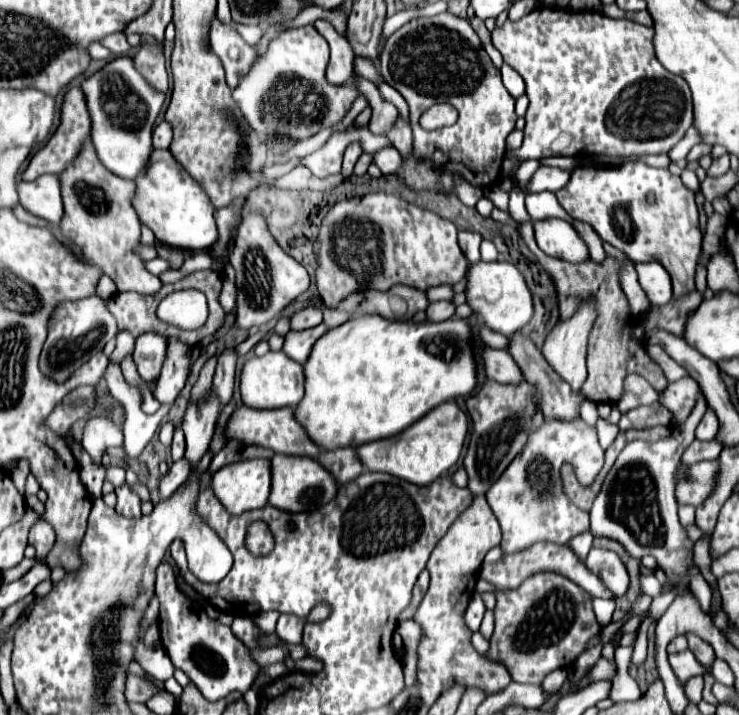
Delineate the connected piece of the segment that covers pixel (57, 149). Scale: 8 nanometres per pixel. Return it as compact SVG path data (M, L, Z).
M70 88L64 94L62 100L62 108L60 108L60 124L56 128L56 132L52 134L52 138L32 156L28 168L22 172L22 180L36 180L42 174L60 174L82 150L84 138L90 136L90 114L86 108L86 100L80 88Z

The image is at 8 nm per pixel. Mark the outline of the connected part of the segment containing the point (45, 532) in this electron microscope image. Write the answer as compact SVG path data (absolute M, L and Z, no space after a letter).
M40 520L40 522L36 522L36 524L32 526L28 544L36 548L36 558L44 558L44 556L50 552L52 544L54 544L54 538L56 538L56 536L54 536L54 530L50 528L50 524L46 524L46 522Z

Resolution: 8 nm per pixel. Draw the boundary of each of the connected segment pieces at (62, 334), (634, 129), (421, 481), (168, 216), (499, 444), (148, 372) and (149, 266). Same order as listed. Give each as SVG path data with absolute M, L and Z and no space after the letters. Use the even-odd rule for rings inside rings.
M90 296L74 302L62 302L48 326L48 340L44 344L42 356L40 356L40 368L46 376L50 376L56 382L64 382L70 378L70 374L84 362L90 360L92 352L98 352L108 342L108 334L116 332L118 326L114 316L110 316L110 310L106 308L106 300L100 296Z
M540 6L536 10L532 10L528 16L512 22L506 20L500 28L496 28L492 32L492 44L500 50L500 54L504 56L504 62L508 66L512 66L526 82L526 96L530 98L530 106L526 112L526 126L524 126L524 144L520 150L516 152L508 152L504 156L502 162L502 172L510 174L512 170L516 170L520 166L520 162L530 160L530 158L544 158L544 156L590 156L590 154L610 154L610 156L644 156L644 154L666 154L670 148L674 148L686 134L686 130L692 126L692 98L690 98L690 88L688 84L682 80L682 76L676 76L672 72L668 72L656 58L654 54L654 28L636 24L632 20L620 18L608 18L600 12L574 12L574 10L562 10L562 8L546 8Z
M446 402L438 404L434 412L428 412L426 416L422 416L422 420L414 422L400 434L358 446L356 454L370 472L386 472L392 476L400 476L402 480L412 482L416 486L426 486L436 478L448 474L448 470L458 462L466 432L466 414L456 406L456 402Z
M154 148L150 154L148 168L142 176L136 176L136 194L134 194L134 210L142 224L146 224L158 242L184 250L206 250L216 238L216 222L214 222L214 206L208 200L206 192L196 184L196 180L186 174L186 170L176 162L170 150Z
M486 380L466 398L466 408L472 418L472 434L464 456L464 468L468 472L468 490L474 496L486 494L522 450L528 434L542 424L544 416L538 404L534 404L536 396L532 394L534 390L530 390L526 380L522 384L496 384L494 380Z
M146 332L146 334L136 338L134 362L138 366L140 376L146 382L152 382L160 374L162 364L164 364L164 354L166 354L167 345L167 339L154 334L154 332Z
M154 258L154 260L148 260L144 262L144 268L150 272L150 274L162 274L164 270L168 270L168 262L162 260L162 258Z

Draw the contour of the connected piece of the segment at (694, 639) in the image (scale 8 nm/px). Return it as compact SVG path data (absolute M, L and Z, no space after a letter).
M688 632L688 634L686 634L686 640L688 640L690 650L694 652L694 656L696 656L702 664L710 666L710 664L712 664L712 660L716 658L716 656L714 656L712 646L710 646L708 642L702 642L702 638L700 638L700 636L694 636L692 632Z

